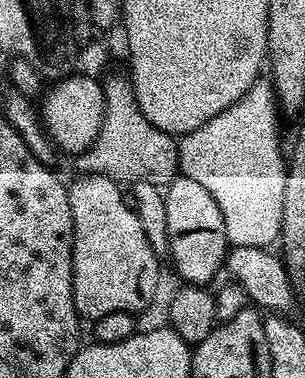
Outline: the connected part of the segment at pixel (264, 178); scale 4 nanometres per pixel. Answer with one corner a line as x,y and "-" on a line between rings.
260,78
221,114
178,141
179,172
213,194
225,218
228,245
239,248
272,247
281,234
281,205
285,199
285,152
279,149
275,125
277,101
270,79

